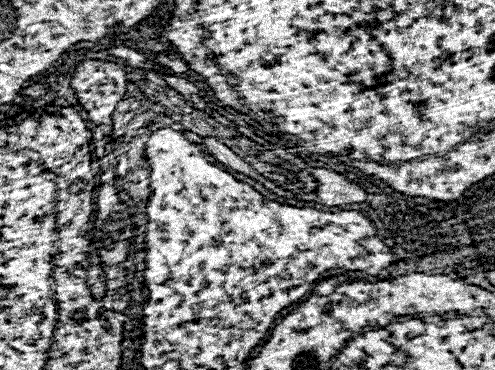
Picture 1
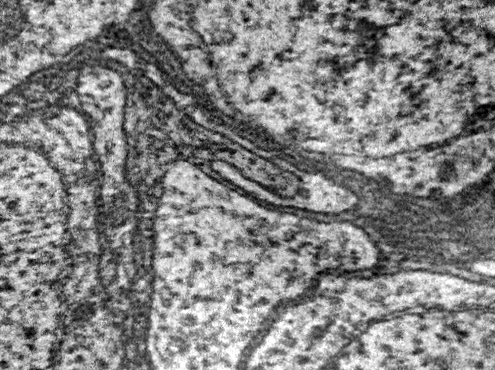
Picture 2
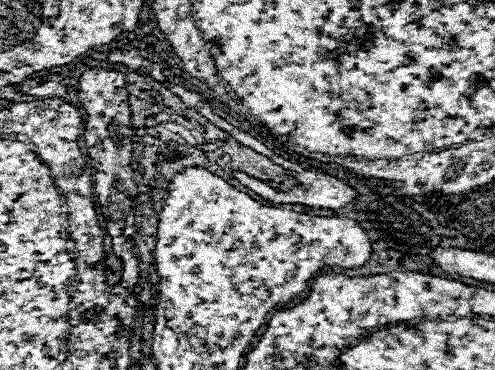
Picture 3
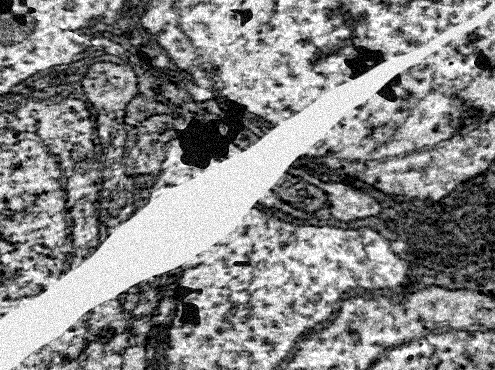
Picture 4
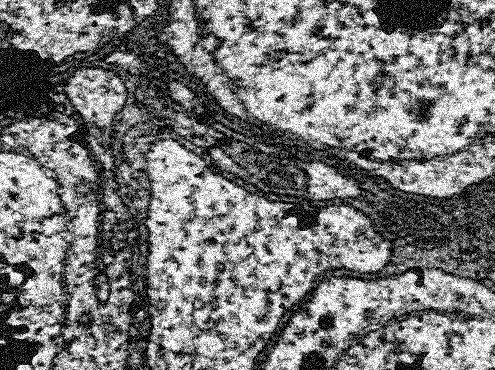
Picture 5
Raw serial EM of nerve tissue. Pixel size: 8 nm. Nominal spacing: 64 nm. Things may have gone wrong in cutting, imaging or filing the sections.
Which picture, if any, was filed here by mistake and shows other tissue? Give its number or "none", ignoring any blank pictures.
none

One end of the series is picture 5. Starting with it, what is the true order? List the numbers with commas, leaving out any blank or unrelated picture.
5, 1, 4, 2, 3

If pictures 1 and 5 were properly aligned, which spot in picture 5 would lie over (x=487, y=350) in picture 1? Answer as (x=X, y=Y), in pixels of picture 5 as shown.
(x=485, y=346)

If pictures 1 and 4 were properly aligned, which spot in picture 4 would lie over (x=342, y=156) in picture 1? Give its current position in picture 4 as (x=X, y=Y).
(x=325, y=158)

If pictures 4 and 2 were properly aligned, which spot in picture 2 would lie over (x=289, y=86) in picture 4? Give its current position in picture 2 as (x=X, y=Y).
(x=312, y=107)

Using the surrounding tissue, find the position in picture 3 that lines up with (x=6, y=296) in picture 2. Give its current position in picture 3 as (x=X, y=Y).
(x=11, y=298)

